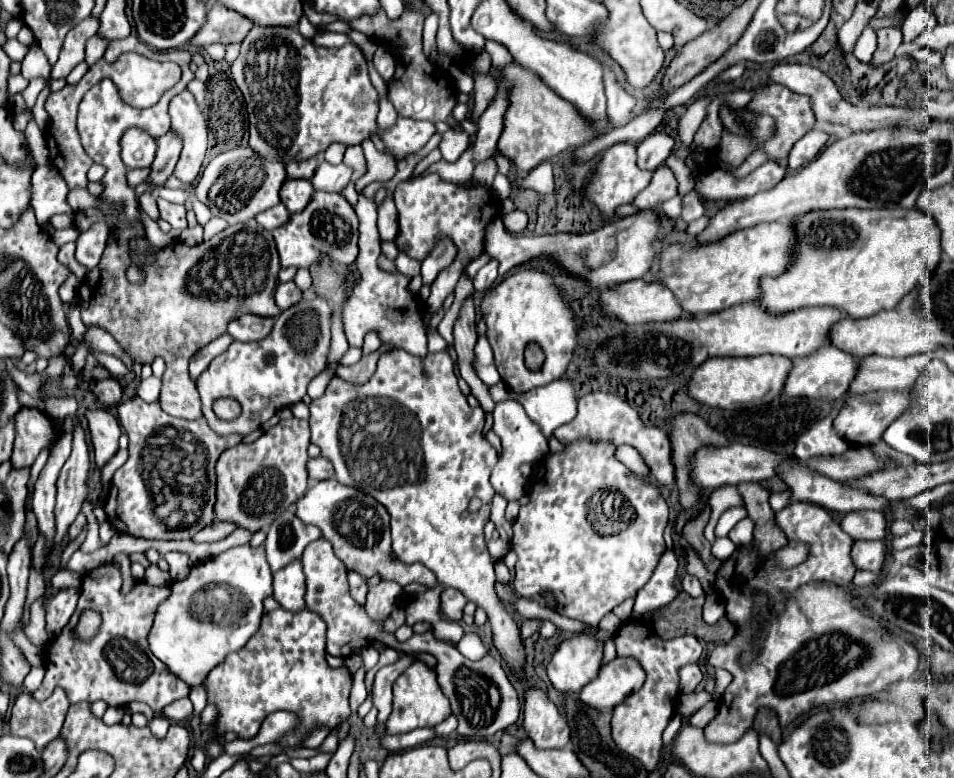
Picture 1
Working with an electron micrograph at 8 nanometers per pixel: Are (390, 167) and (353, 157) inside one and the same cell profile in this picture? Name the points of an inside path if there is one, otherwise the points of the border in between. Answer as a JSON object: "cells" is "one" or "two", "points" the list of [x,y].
{"cells":"two","points":[[355,182],[360,177],[363,177],[364,173],[366,173],[366,160],[361,145]]}

